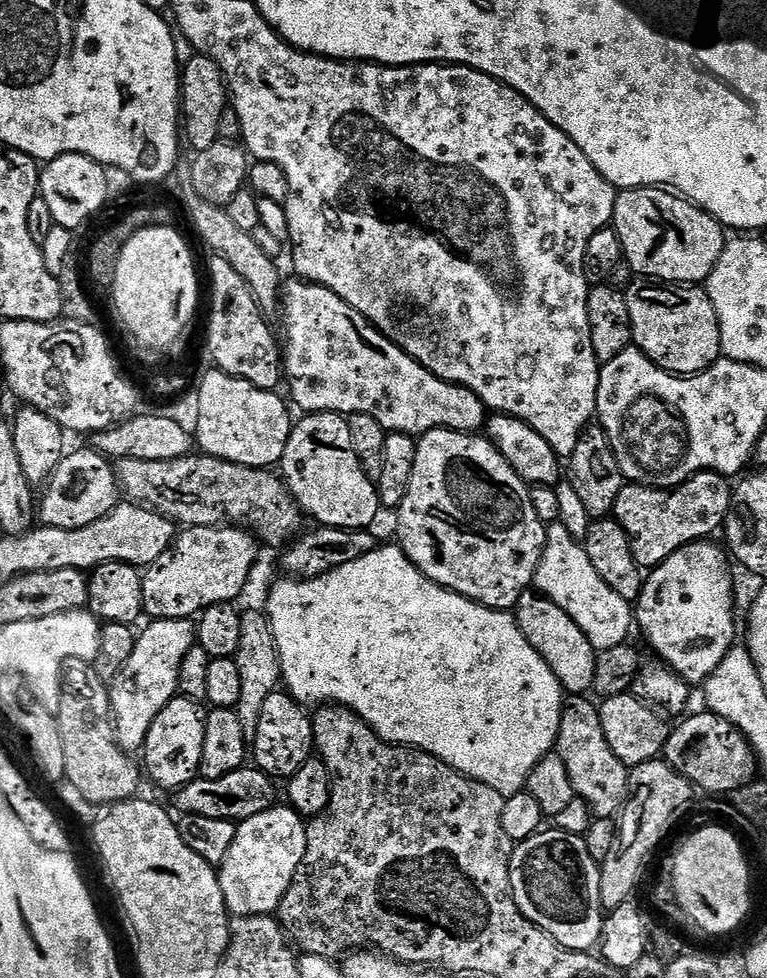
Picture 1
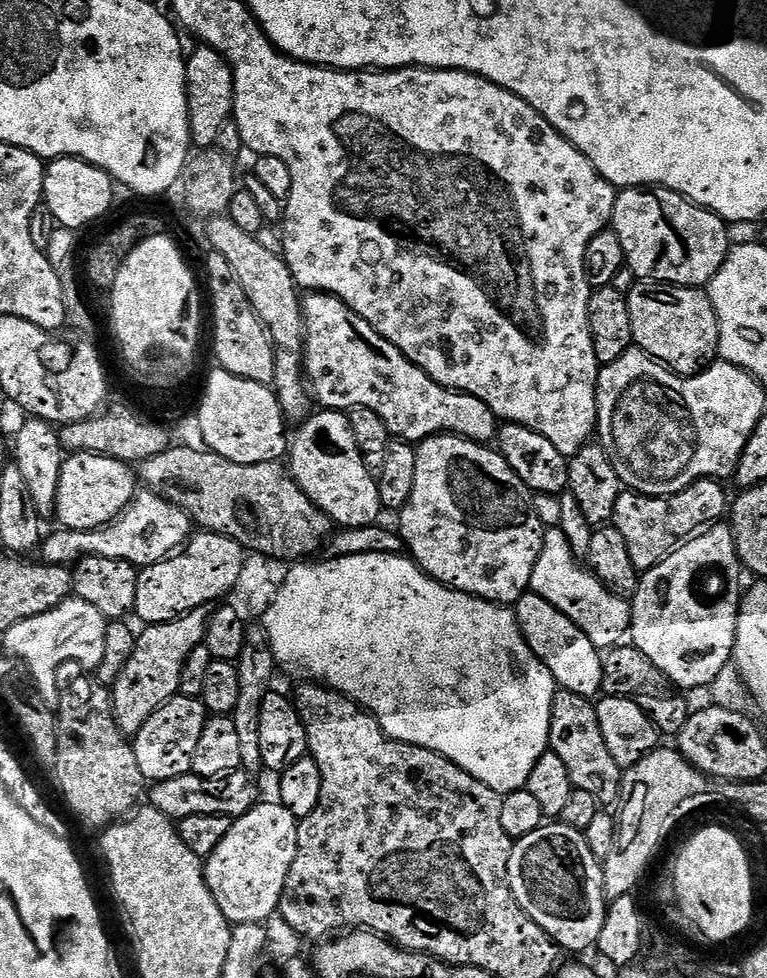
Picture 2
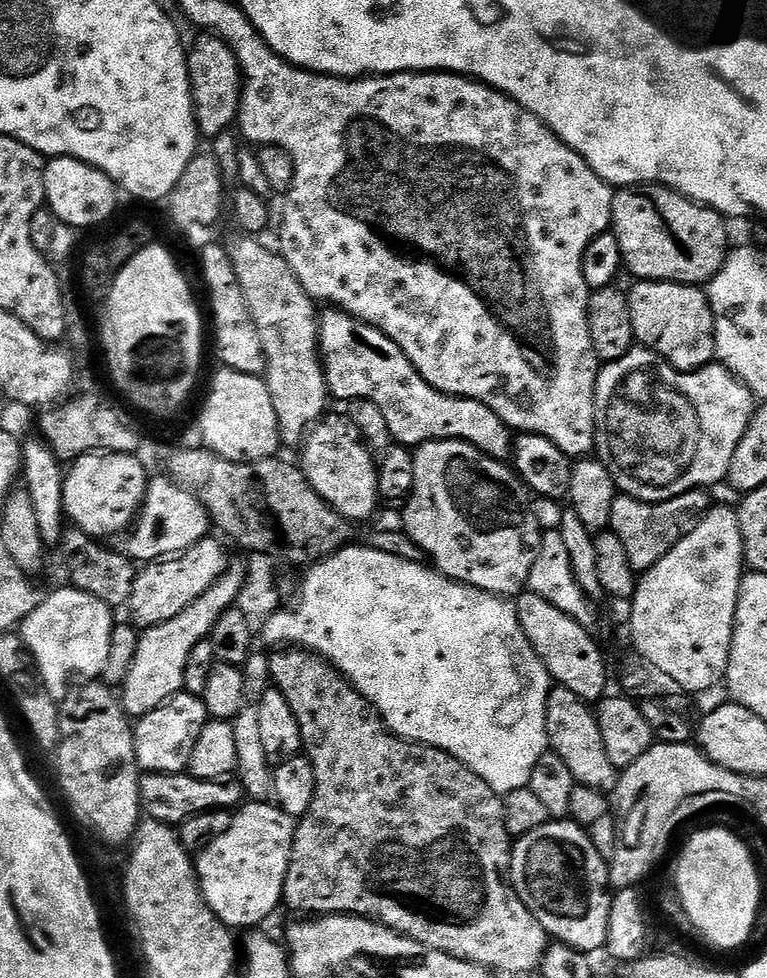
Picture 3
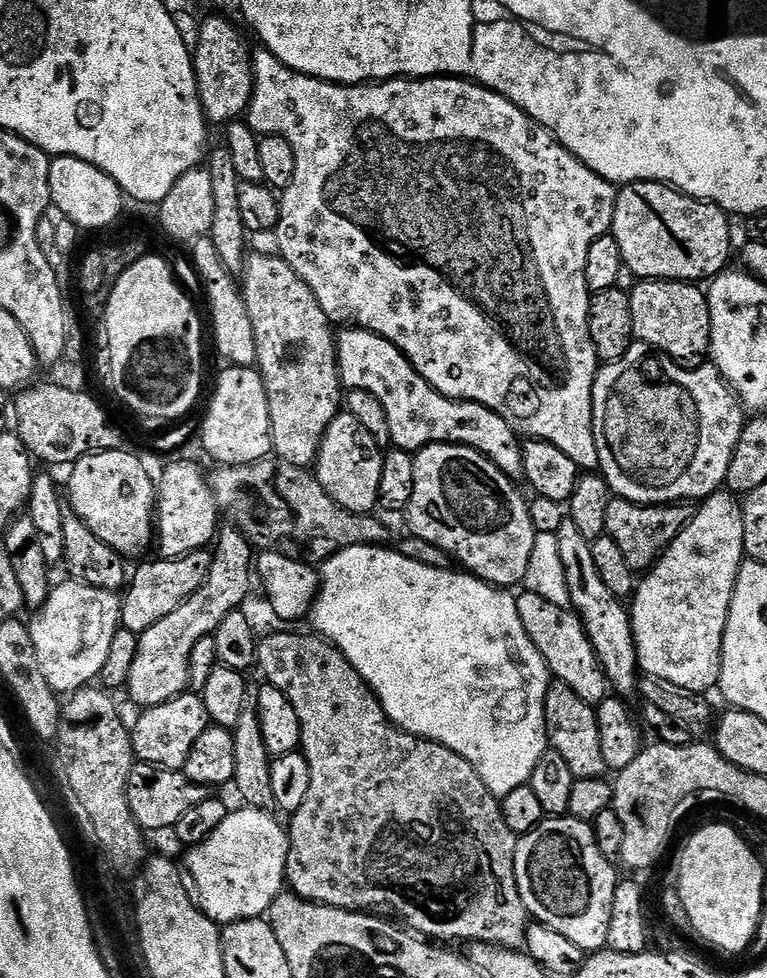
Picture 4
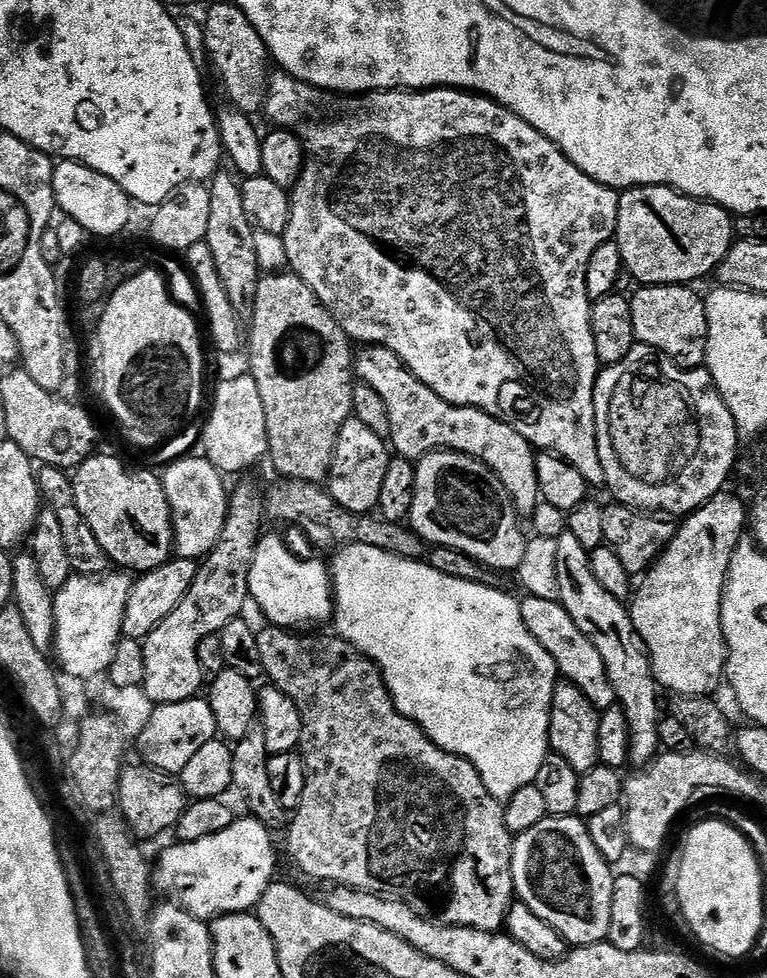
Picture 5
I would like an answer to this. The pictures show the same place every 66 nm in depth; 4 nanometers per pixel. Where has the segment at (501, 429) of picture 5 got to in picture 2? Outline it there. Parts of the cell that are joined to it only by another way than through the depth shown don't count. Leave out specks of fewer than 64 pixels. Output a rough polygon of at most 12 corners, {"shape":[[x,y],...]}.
{"shape":[[337,296],[302,300],[324,410],[369,408],[400,442],[487,445],[498,418],[443,388]]}

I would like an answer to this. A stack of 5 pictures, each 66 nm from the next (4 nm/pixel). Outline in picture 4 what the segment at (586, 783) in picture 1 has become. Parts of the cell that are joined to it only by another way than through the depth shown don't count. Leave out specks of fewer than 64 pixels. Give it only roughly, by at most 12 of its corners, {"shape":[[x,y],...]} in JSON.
{"shape":[[552,682],[551,751],[577,780],[603,777],[596,708]]}

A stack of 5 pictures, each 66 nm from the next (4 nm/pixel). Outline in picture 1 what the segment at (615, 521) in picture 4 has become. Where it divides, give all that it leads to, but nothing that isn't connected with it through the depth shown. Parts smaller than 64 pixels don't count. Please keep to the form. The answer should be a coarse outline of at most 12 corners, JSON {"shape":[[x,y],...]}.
{"shape":[[729,477],[676,488],[625,483],[614,518],[640,569],[715,537]]}

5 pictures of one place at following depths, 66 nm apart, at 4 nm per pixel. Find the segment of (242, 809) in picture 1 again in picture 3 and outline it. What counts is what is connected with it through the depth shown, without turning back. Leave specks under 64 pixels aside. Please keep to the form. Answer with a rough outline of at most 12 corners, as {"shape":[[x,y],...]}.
{"shape":[[144,772],[149,820],[179,826],[203,812],[239,809],[236,778]]}

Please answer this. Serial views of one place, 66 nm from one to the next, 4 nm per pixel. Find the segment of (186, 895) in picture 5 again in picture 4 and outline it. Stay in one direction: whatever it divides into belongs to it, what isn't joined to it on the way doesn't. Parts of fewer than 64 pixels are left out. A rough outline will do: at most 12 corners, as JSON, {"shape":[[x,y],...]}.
{"shape":[[229,811],[187,852],[221,926],[265,917],[286,886],[273,813]]}

